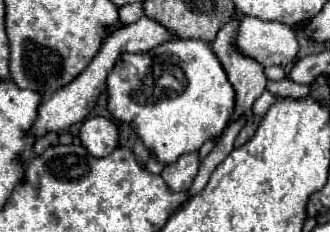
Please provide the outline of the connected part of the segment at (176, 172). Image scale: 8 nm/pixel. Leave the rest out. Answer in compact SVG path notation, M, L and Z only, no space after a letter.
M190 152L180 156L176 162L166 164L162 170L162 178L174 192L188 190L194 182L194 176L198 174L198 168L200 168L200 156L198 152Z

